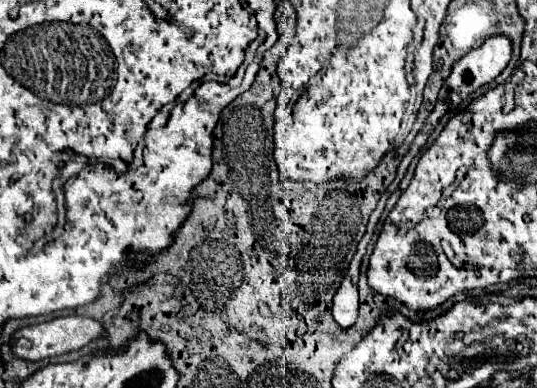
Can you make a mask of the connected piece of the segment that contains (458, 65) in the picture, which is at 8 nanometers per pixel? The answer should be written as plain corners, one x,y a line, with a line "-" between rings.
495,34
495,36
487,38
487,40
483,42
483,46
479,46
479,48
471,50
469,54
465,54
461,60
457,60
457,62
453,64
453,70
451,70
449,78
445,80
445,84
443,84
443,88
441,88
439,100
437,100
437,104
435,104
433,110
443,110
443,114
445,114
447,110
459,106
473,90
477,90
477,88
481,88
483,84
495,80
495,78
503,72
503,68
507,66
507,62
511,60
511,52
513,52
513,42
511,42
511,38
505,36
505,34

